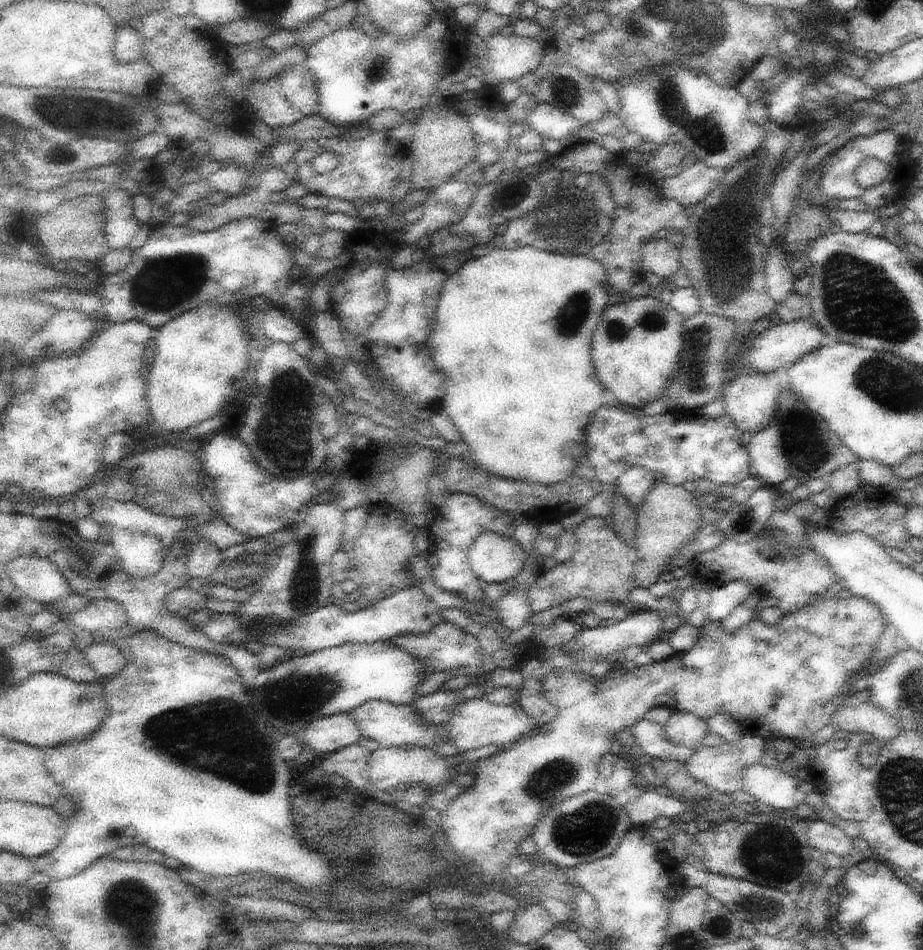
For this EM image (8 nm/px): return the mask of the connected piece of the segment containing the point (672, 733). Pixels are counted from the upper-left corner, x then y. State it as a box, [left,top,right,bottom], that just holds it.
[664,711,710,748]

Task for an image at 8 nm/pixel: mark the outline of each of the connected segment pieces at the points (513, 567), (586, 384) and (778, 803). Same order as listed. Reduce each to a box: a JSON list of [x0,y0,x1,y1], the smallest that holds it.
[[469,532,529,584],[428,246,608,485],[742,763,812,810]]

